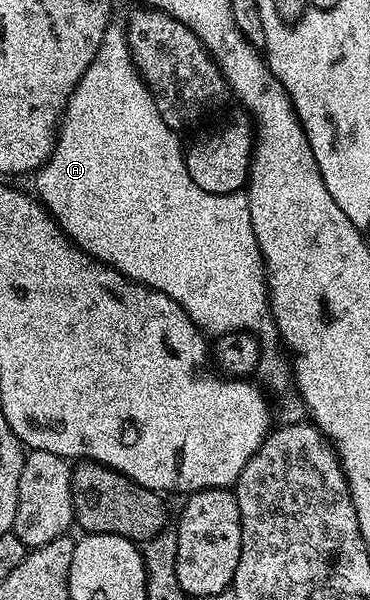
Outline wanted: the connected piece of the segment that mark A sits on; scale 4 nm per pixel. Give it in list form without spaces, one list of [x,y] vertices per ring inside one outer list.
[[[111,23],[103,35],[103,43],[99,43],[99,51],[95,51],[95,59],[91,59],[91,65],[87,67],[87,71],[83,71],[83,77],[79,79],[75,91],[69,97],[68,105],[65,106],[63,124],[57,135],[57,143],[53,146],[53,154],[40,169],[36,170],[35,176],[32,178],[32,180],[34,179],[33,185],[37,188],[38,194],[36,193],[36,196],[39,198],[40,204],[51,214],[53,220],[61,226],[62,234],[72,244],[74,241],[77,247],[88,253],[90,257],[94,257],[96,261],[102,261],[105,265],[112,265],[124,277],[129,277],[132,281],[138,281],[141,285],[147,285],[163,295],[175,299],[175,303],[179,303],[179,307],[183,307],[183,311],[187,311],[187,315],[197,324],[202,333],[206,335],[249,333],[256,337],[261,348],[255,374],[256,380],[262,386],[270,385],[279,396],[285,397],[288,395],[289,389],[291,393],[292,364],[290,358],[283,352],[283,342],[277,336],[277,324],[273,322],[273,312],[269,306],[269,286],[265,272],[265,261],[261,258],[259,243],[255,239],[255,231],[251,227],[251,207],[248,196],[241,191],[236,193],[208,193],[199,188],[187,171],[183,144],[181,145],[181,141],[177,137],[180,136],[174,130],[169,129],[167,123],[163,123],[157,110],[157,102],[149,94],[145,80],[137,74],[137,68],[133,66],[133,60],[125,42],[124,24]]]

